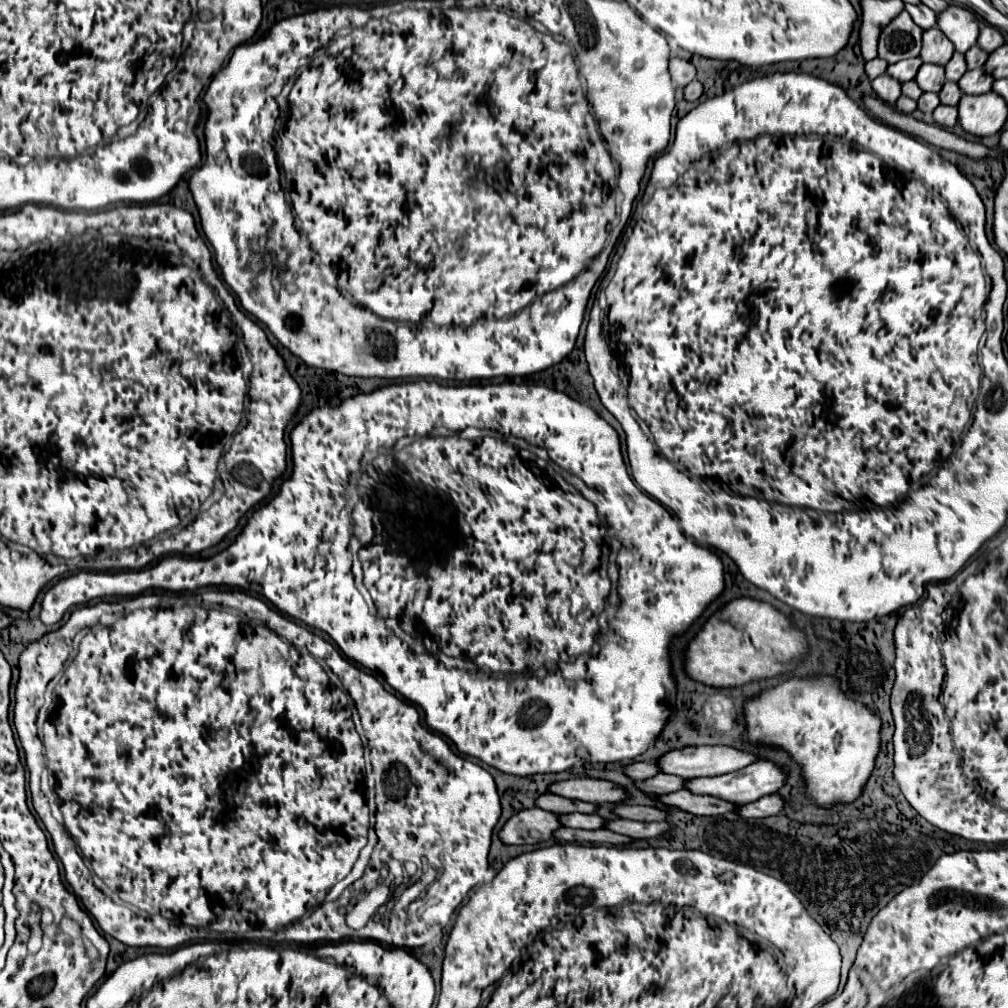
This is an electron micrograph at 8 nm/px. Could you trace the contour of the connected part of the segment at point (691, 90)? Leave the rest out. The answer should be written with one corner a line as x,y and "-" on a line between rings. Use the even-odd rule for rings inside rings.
693,80
687,88
685,88
685,100
693,102
693,100
699,100
703,94
703,84
699,80

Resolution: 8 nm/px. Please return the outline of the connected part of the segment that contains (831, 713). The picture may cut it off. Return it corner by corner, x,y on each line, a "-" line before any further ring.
819,676
819,678
789,678
781,682
777,688
765,690
759,698
749,700
745,704
747,712
747,740
767,742
787,750
801,766
807,784
807,796
815,800
819,806
833,806
837,802
853,802
867,778
871,776
875,756
879,750
879,728
881,720
873,716
859,702
849,700
841,690
835,678

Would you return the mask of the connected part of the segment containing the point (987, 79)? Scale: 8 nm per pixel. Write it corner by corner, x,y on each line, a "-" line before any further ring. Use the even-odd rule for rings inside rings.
969,70
963,80
959,80
959,88
963,94
985,94
991,92
991,84
995,82
993,76
987,76
983,70

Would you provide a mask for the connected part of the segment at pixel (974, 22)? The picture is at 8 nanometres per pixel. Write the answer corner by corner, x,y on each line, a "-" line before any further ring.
951,4
945,12
939,14
937,26
953,42
955,50
965,54
971,46
977,44
981,22
979,22
977,14
971,12
969,8
963,8
959,4

